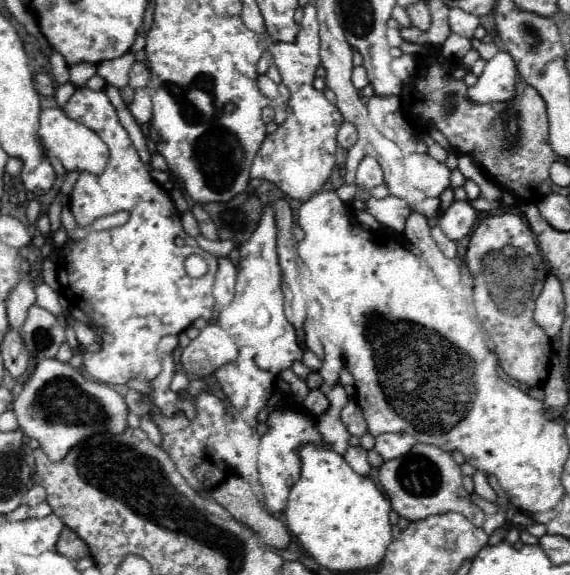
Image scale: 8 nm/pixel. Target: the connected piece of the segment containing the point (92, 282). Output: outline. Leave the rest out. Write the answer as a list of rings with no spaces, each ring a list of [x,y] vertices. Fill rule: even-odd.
[[[77,88],[75,94],[65,104],[65,114],[93,132],[99,134],[99,138],[107,144],[111,158],[103,174],[79,174],[77,184],[71,194],[71,210],[79,226],[91,224],[95,218],[115,214],[119,210],[129,212],[129,220],[113,230],[105,232],[91,232],[83,240],[69,238],[63,248],[57,250],[57,280],[61,284],[61,292],[69,298],[71,304],[75,304],[79,310],[83,310],[93,326],[101,326],[101,350],[99,352],[85,352],[83,354],[83,366],[91,380],[103,382],[109,386],[125,384],[133,378],[139,380],[153,380],[161,372],[161,358],[157,354],[157,344],[165,334],[181,334],[187,326],[191,326],[197,318],[209,320],[213,316],[213,278],[217,272],[217,258],[207,254],[197,246],[197,240],[187,236],[181,226],[181,214],[177,214],[177,208],[171,204],[171,196],[149,176],[147,166],[141,162],[135,146],[131,144],[125,128],[119,124],[117,114],[103,90],[89,90],[89,88]],[[175,236],[185,238],[183,246],[175,246]],[[191,254],[199,254],[209,264],[209,274],[201,278],[191,278],[185,272],[185,258]]]

